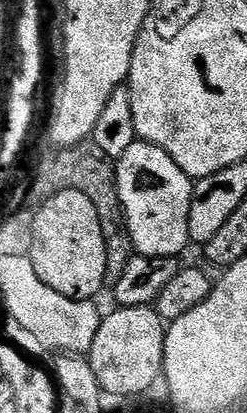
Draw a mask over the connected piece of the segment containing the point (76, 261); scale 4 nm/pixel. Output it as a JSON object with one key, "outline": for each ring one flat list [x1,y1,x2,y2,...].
{"outline":[[69,190,49,199,45,213,39,213,37,219,37,248,31,256,39,279,67,299,93,301,96,293,106,288,107,251,103,230,99,211,87,194]]}

